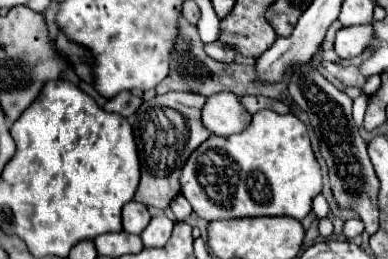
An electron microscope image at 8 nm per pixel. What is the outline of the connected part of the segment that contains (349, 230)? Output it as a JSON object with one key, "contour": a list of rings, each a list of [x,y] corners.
{"contour":[[[355,216],[355,218],[351,218],[351,220],[347,220],[347,222],[345,222],[343,234],[345,234],[347,238],[355,238],[355,236],[363,234],[363,230],[365,230],[365,226],[363,226],[363,220],[361,220],[359,216]]]}

